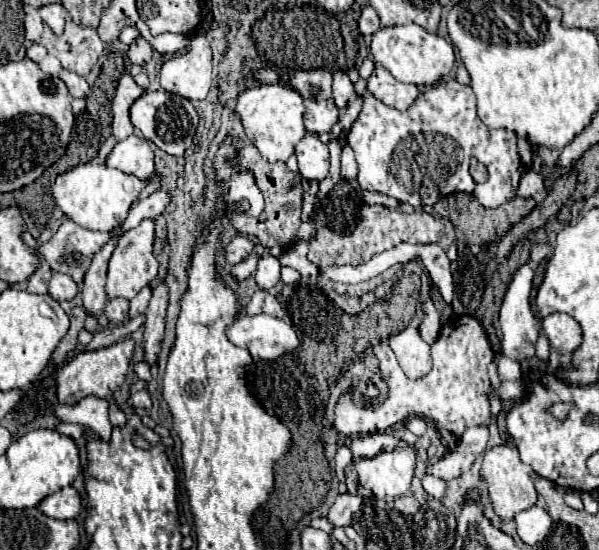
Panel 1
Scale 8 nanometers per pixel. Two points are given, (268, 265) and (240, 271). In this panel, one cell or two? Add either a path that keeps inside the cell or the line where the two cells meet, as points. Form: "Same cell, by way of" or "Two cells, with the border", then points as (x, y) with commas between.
Two cells, with the border (254, 275), (255, 271), (257, 270), (257, 263), (259, 262), (259, 259), (263, 257), (263, 255), (274, 255), (278, 258)

